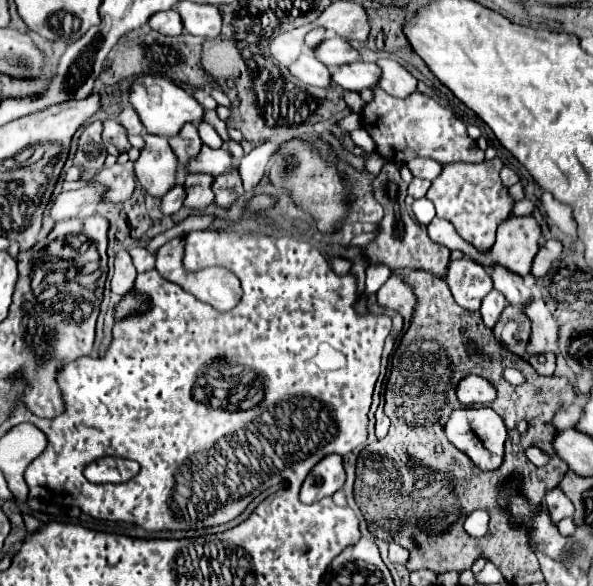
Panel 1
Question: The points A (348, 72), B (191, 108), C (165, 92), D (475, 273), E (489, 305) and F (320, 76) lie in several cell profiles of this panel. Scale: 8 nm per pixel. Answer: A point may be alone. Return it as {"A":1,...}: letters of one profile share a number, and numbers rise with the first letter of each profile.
{"A":1,"B":2,"C":2,"D":3,"E":4,"F":5}

